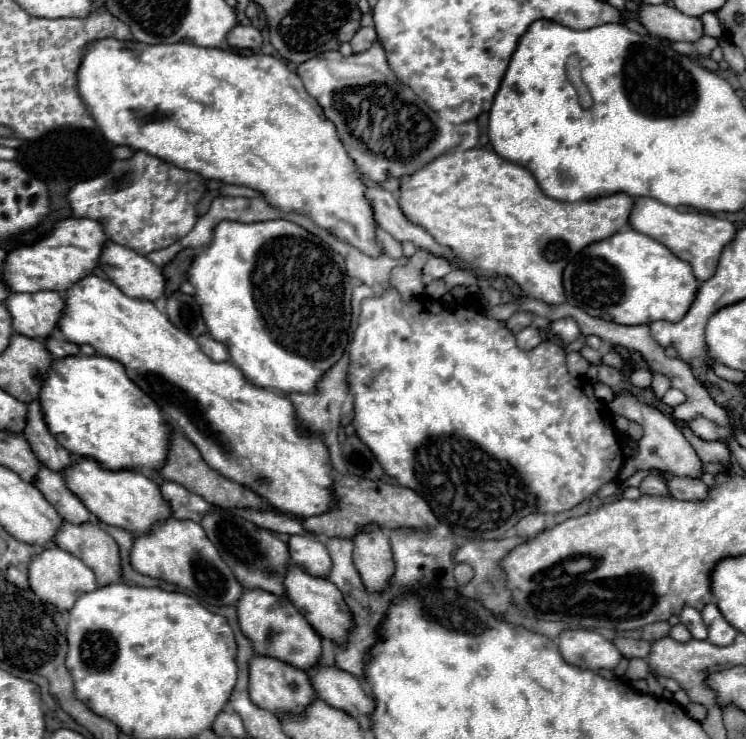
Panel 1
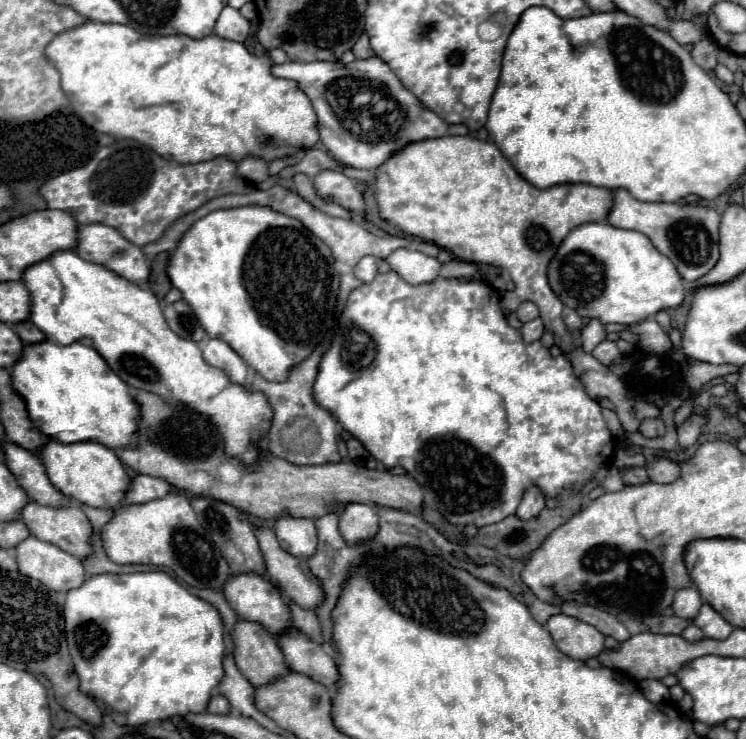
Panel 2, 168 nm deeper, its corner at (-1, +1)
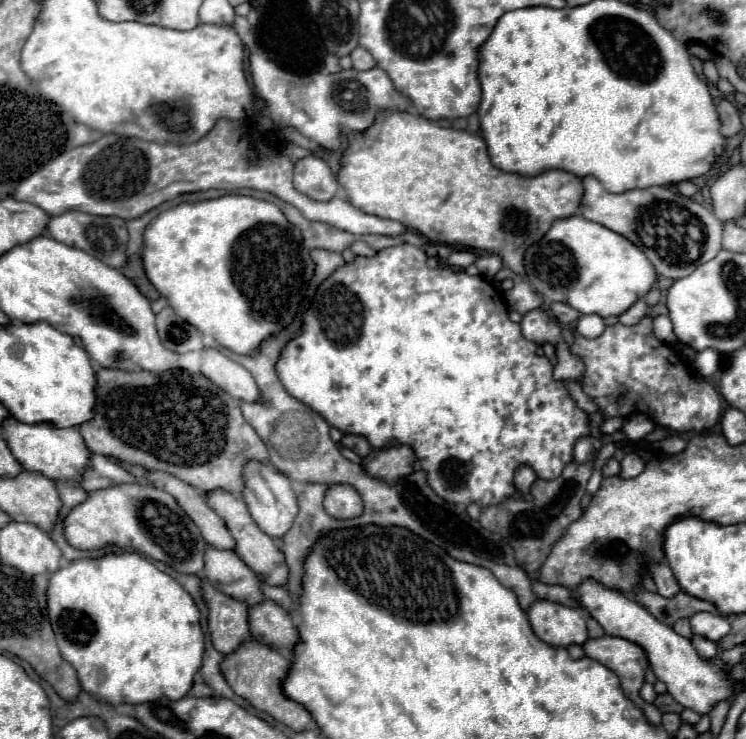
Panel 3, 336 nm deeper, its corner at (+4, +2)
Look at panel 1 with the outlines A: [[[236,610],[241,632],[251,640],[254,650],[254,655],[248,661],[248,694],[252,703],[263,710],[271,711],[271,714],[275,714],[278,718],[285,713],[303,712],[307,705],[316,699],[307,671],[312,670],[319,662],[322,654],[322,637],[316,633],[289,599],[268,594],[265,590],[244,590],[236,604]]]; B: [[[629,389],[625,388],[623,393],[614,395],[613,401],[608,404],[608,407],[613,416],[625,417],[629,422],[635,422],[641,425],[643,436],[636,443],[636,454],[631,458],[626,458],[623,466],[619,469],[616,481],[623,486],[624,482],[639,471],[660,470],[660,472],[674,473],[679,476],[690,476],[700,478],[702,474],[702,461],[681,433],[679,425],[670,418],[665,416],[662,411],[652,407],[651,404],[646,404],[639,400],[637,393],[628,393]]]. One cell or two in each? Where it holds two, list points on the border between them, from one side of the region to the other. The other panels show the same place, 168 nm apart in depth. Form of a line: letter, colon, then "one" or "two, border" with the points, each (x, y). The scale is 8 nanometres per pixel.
A: two, border (254, 654), (274, 656), (306, 671)
B: one

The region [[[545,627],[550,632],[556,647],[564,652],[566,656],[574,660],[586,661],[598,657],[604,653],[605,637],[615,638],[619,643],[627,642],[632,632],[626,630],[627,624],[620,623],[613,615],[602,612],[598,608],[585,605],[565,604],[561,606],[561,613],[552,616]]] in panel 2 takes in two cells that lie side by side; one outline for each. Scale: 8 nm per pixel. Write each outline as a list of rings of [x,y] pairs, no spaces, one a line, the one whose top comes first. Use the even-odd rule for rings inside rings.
[[[565,604],[561,606],[561,613],[594,626],[604,637],[615,638],[619,643],[627,642],[631,638],[632,632],[626,630],[627,624],[618,622],[613,615],[593,606]]]
[[[564,613],[552,616],[545,627],[556,647],[574,660],[586,661],[604,653],[605,637],[594,626]]]

